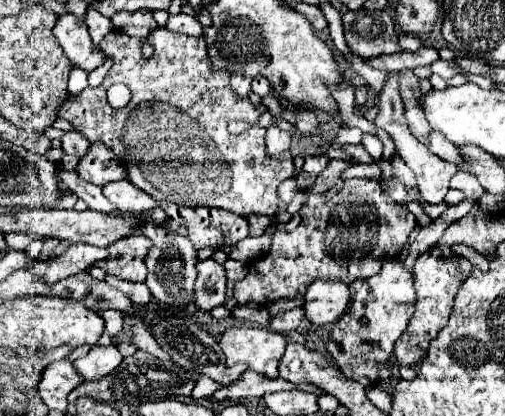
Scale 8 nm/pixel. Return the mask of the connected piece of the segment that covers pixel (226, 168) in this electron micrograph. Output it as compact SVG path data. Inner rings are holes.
M162 27L154 29L148 39L154 47L152 57L142 57L142 39L130 37L114 29L104 37L104 53L112 57L114 65L108 71L104 83L96 89L84 89L80 95L70 95L60 105L58 113L78 131L84 133L88 141L102 141L116 153L116 159L124 165L126 177L132 185L146 191L158 203L178 203L178 205L206 205L220 207L232 211L236 215L274 215L278 211L278 185L292 177L294 161L290 153L282 153L280 157L266 155L266 129L256 127L256 119L266 111L264 105L254 107L248 97L238 97L230 89L228 73L210 73L210 61L206 55L206 45L200 37L188 37L184 33L172 33ZM114 83L124 83L132 99L122 109L112 109L106 101L106 89ZM242 119L252 123L252 129L242 135L230 135L226 131L228 121Z

